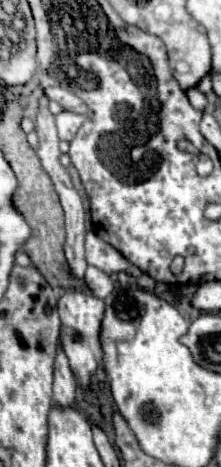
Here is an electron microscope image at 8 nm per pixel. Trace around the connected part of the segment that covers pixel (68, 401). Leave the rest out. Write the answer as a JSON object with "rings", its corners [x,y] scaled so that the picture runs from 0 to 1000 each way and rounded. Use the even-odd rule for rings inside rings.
{"rings":[[[262,743],[253,773],[244,773],[244,859],[271,867],[326,867],[335,837],[344,837],[344,816],[326,807],[326,794],[308,786],[308,769],[281,743]]]}

